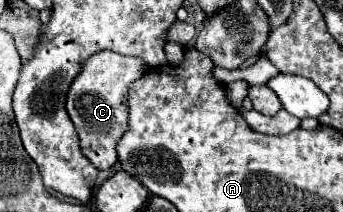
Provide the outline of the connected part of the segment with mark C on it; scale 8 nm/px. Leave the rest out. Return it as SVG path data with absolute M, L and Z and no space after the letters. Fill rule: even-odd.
M109 49L81 61L79 77L75 77L71 91L67 91L65 109L77 129L83 155L99 171L111 169L119 161L115 145L127 131L127 89L137 77L143 77L147 69L149 65L141 57L125 57Z

